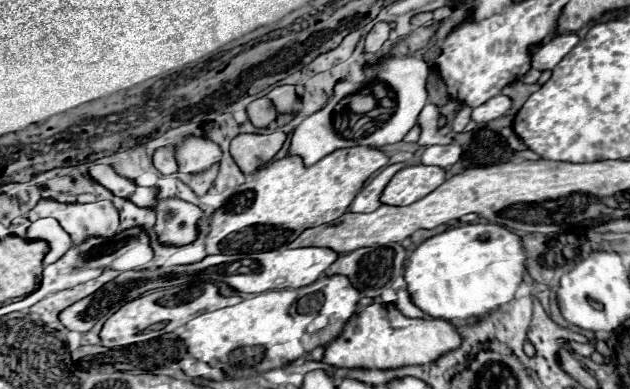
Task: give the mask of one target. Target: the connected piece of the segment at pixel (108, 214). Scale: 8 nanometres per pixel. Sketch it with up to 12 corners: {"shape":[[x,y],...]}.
{"shape":[[39,200],[29,220],[53,216],[75,244],[119,232],[109,200]]}

